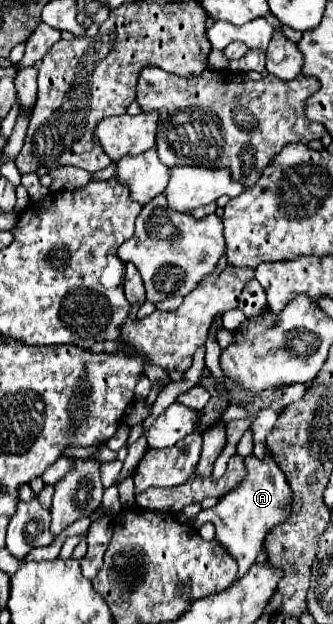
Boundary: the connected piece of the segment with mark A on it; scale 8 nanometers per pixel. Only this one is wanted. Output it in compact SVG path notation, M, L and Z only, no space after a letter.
M254 455L246 457L246 479L232 489L220 503L212 509L204 509L194 517L194 527L200 529L202 523L212 523L216 527L216 541L236 559L240 565L238 577L246 575L250 565L256 563L256 557L264 549L266 535L280 523L290 519L292 513L292 489L276 465L276 461L268 455L268 459L256 459Z

